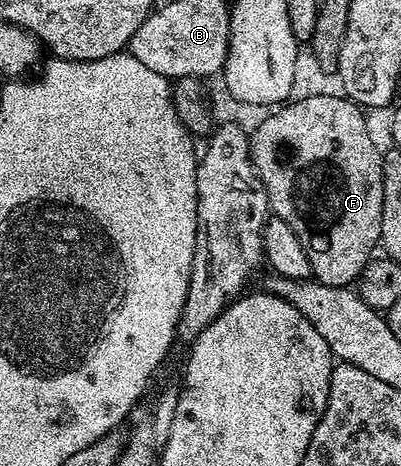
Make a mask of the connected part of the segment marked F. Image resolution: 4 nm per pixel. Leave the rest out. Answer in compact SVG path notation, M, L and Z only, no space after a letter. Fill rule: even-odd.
M311 94L308 98L303 98L300 102L296 100L288 101L280 105L259 127L255 134L250 135L251 152L253 165L259 172L259 179L269 191L269 210L274 217L285 220L293 232L297 232L297 240L301 240L301 248L305 248L305 256L309 256L311 261L312 275L318 281L330 286L351 286L363 273L367 263L371 261L379 246L379 233L381 232L381 204L383 203L383 154L377 143L371 139L371 134L367 131L367 118L358 102L351 101L346 96L338 98L335 94Z

